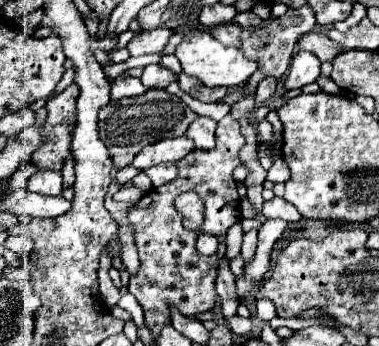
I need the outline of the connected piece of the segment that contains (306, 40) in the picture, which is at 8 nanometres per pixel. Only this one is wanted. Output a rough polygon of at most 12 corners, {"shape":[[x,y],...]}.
{"shape":[[324,33],[302,35],[298,47],[320,61],[332,61],[342,49]]}

